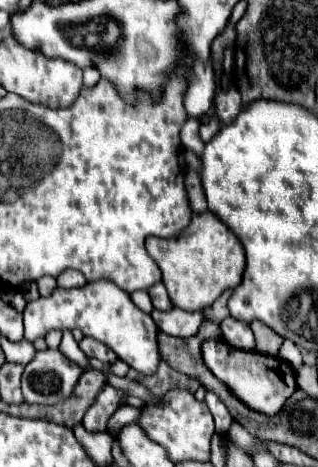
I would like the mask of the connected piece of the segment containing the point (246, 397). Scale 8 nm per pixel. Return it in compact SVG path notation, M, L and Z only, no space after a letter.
M223 339L205 341L203 359L205 365L221 381L227 381L227 385L233 389L233 393L237 393L237 397L241 397L249 407L267 415L275 415L281 409L281 405L293 395L293 389L297 389L295 373L287 361L257 351L239 351L225 343Z

